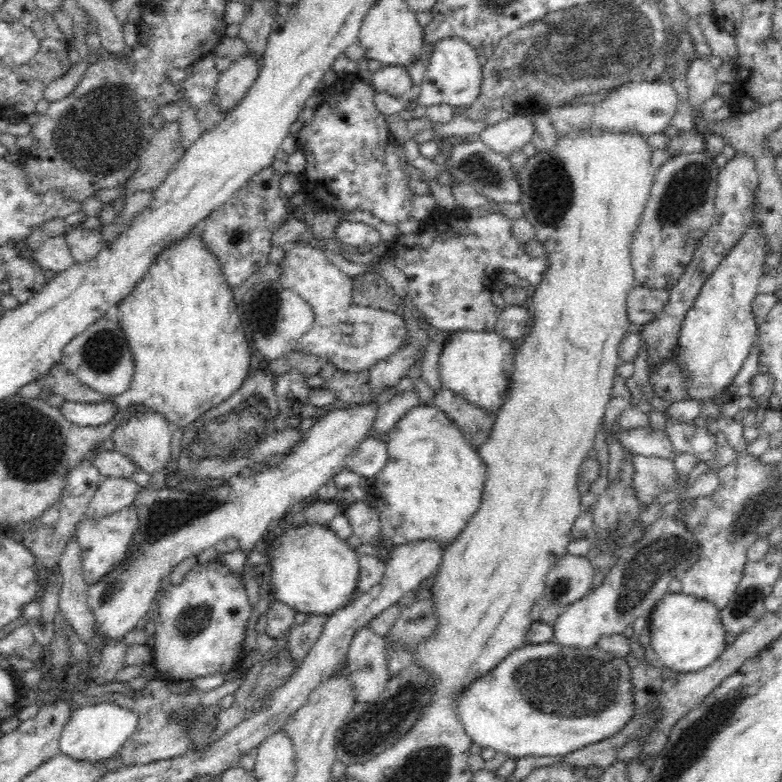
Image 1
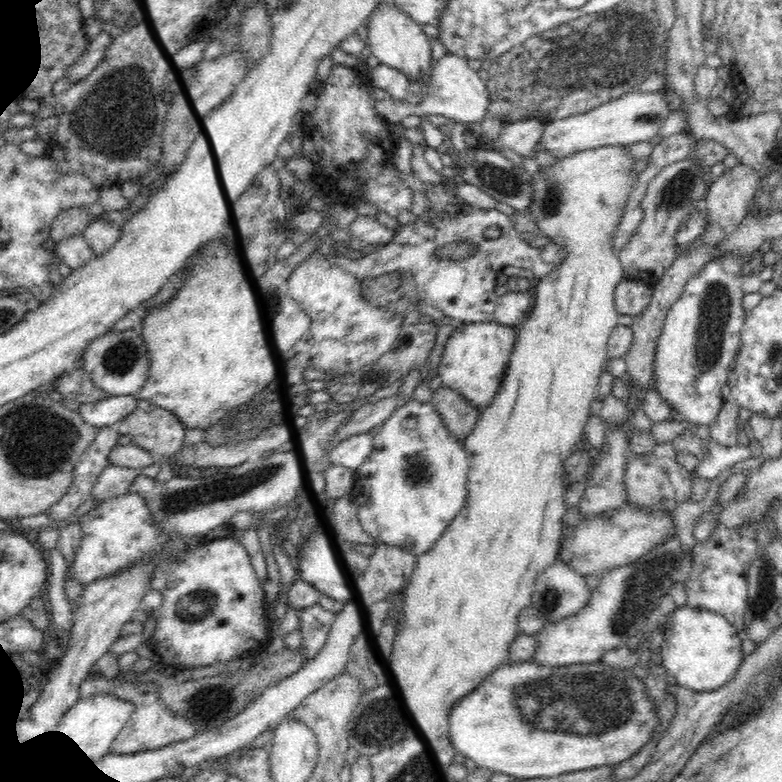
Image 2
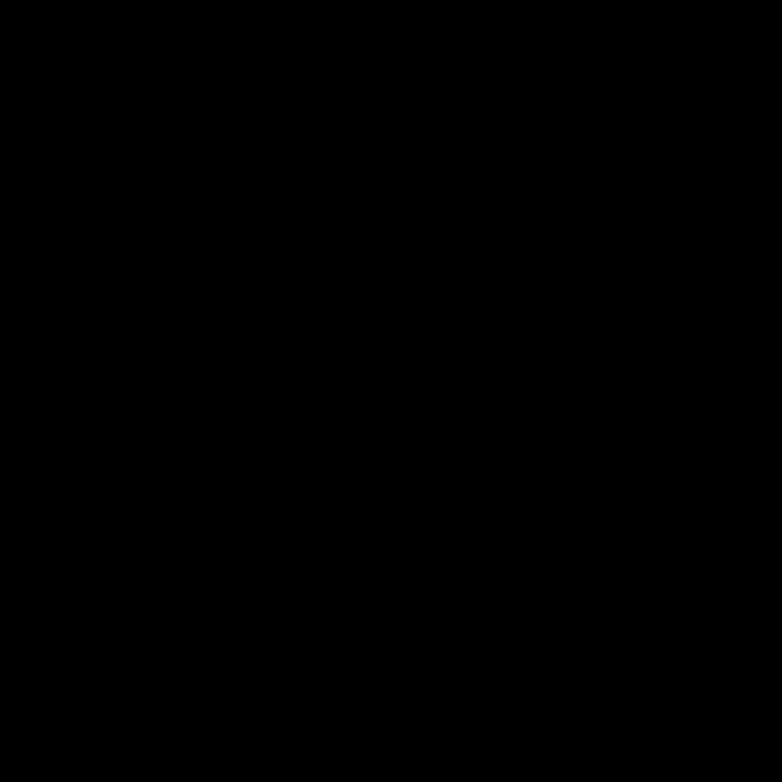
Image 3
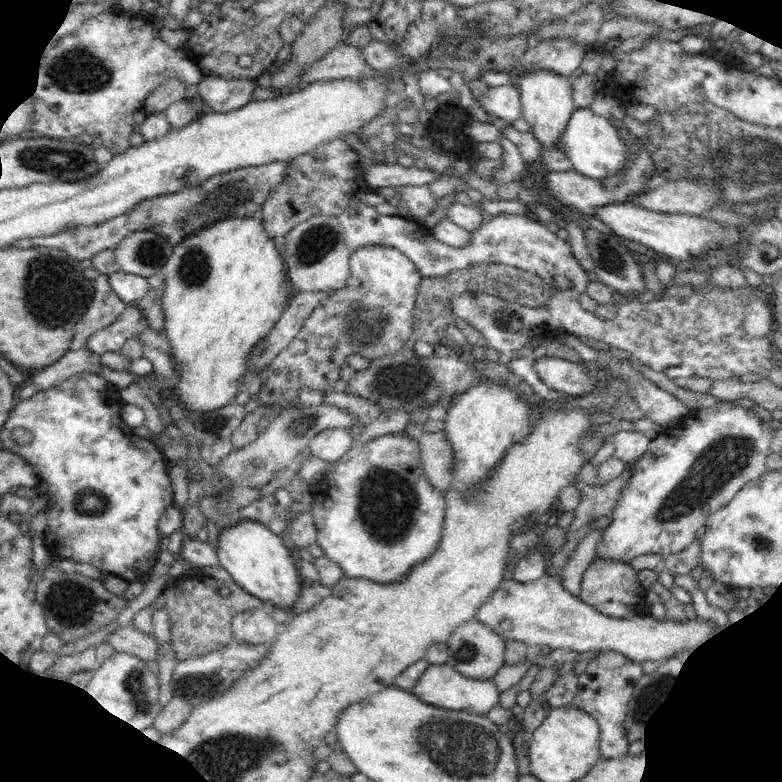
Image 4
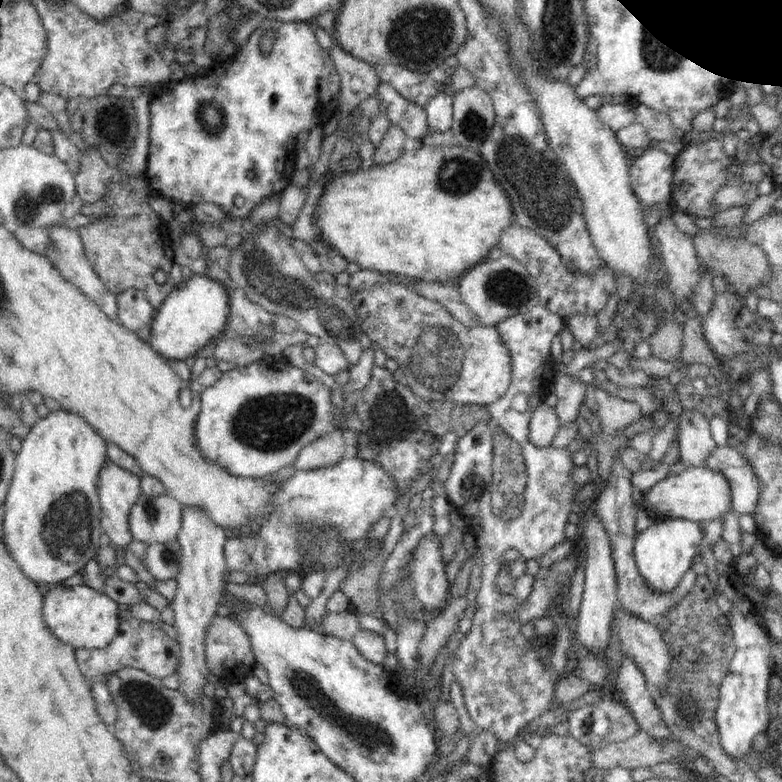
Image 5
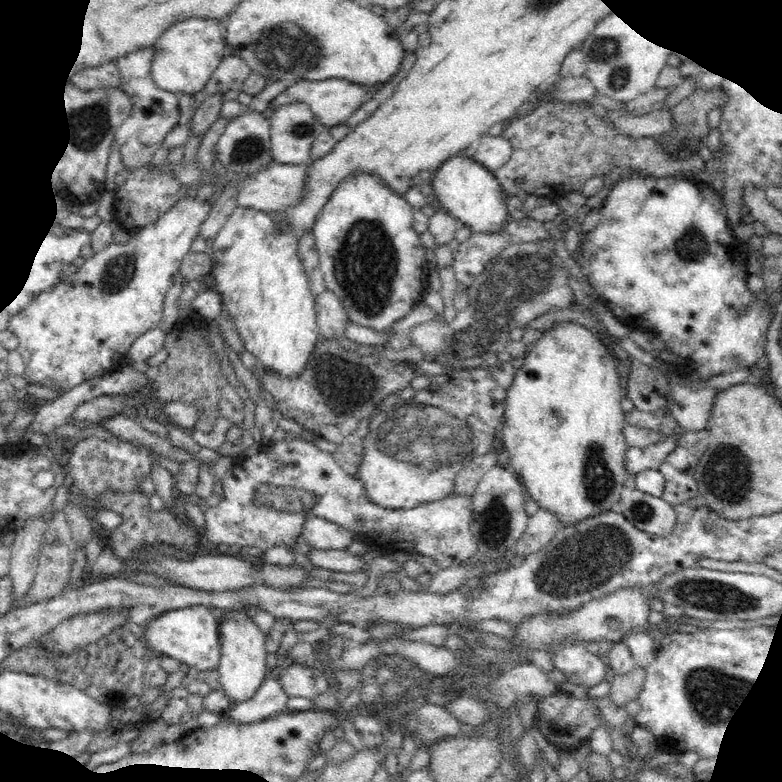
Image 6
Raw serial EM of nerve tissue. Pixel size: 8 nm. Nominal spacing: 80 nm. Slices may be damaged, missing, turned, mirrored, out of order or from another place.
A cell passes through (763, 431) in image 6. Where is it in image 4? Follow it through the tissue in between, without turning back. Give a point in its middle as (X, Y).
(60, 292)

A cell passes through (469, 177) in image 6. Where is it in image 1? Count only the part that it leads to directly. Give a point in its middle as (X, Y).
(312, 571)

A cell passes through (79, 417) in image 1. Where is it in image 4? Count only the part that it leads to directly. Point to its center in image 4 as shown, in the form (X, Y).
(130, 289)

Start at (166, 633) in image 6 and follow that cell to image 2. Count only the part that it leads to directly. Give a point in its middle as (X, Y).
(459, 94)

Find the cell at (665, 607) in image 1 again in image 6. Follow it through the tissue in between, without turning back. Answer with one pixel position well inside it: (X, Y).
(184, 60)

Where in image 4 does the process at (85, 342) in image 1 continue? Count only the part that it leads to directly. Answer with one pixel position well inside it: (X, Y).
(144, 253)

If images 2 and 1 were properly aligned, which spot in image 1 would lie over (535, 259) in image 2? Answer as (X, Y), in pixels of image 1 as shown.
(537, 268)

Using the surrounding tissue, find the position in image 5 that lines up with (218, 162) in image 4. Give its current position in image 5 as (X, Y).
(577, 178)

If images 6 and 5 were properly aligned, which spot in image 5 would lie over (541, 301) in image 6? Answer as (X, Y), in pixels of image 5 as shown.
(281, 250)

